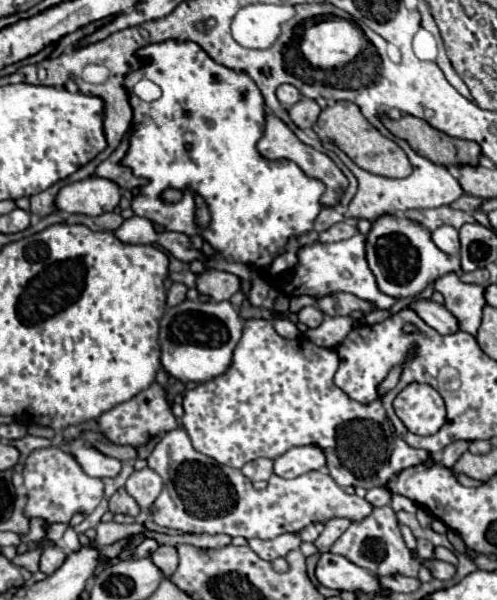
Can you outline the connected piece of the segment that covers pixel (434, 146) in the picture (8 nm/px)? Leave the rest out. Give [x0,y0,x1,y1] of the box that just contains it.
[378,114,480,166]

